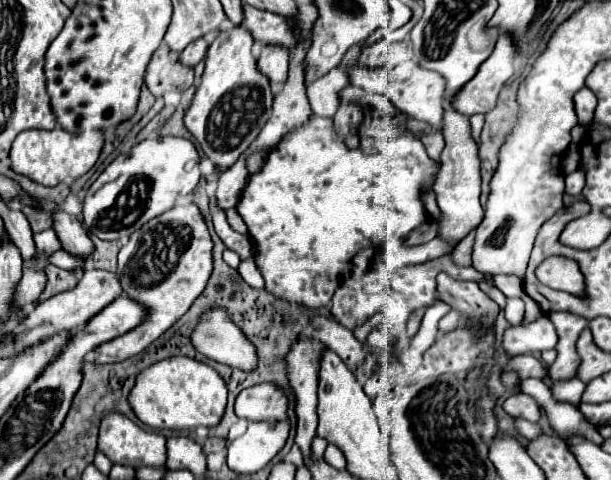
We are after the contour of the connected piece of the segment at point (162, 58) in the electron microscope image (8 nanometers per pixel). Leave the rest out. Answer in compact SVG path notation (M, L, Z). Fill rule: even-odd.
M163 42L151 56L145 72L145 84L153 96L161 96L169 90L183 92L193 84L193 68L179 66L177 60L171 62L171 54Z

